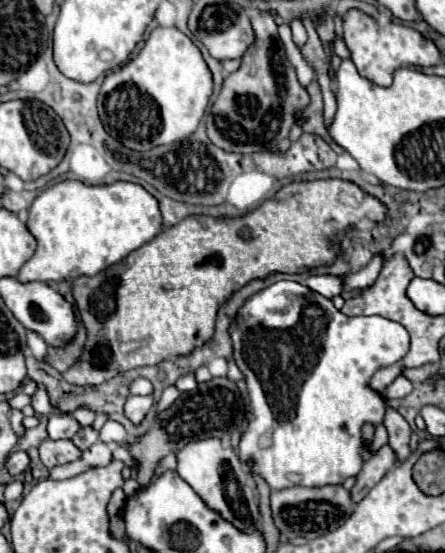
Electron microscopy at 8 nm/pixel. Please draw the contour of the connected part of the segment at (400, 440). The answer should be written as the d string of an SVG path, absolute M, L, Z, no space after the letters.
M387 409L387 415L385 415L383 425L389 431L389 447L395 451L397 463L407 461L409 455L411 455L411 449L409 449L411 429L409 429L407 421L395 409Z

